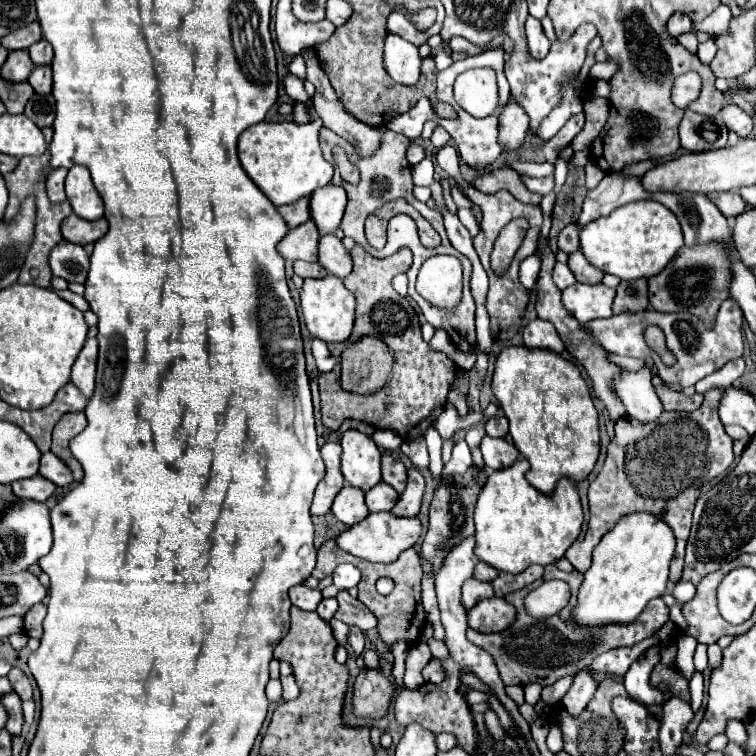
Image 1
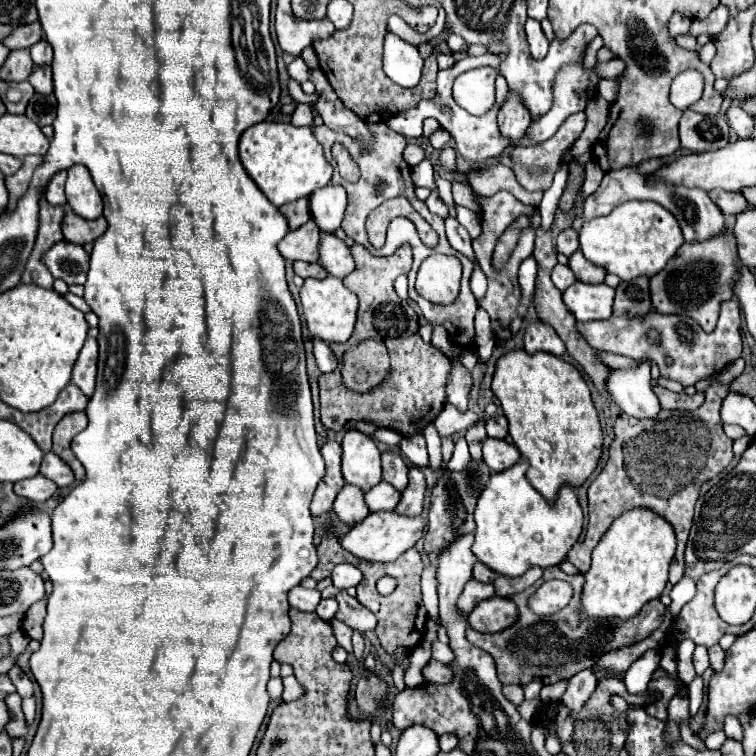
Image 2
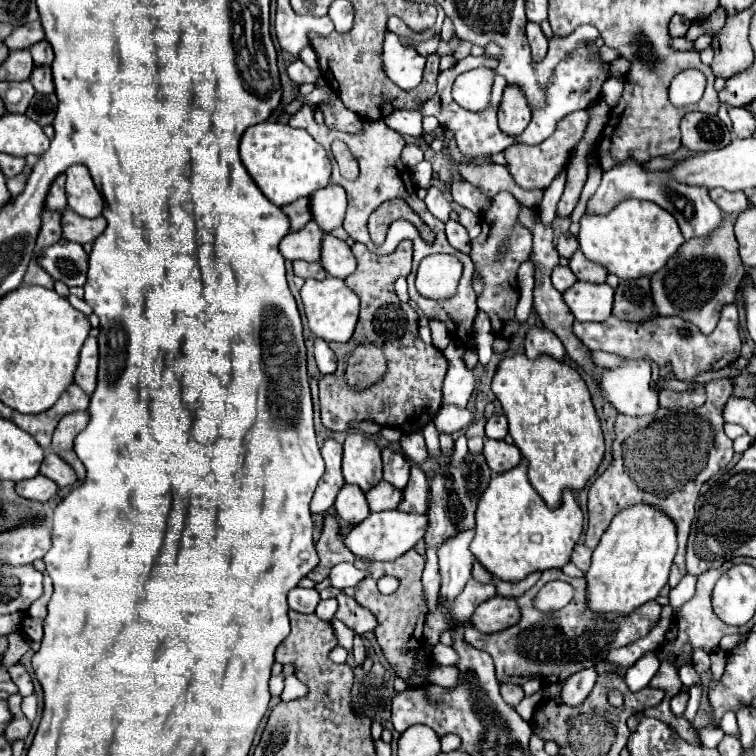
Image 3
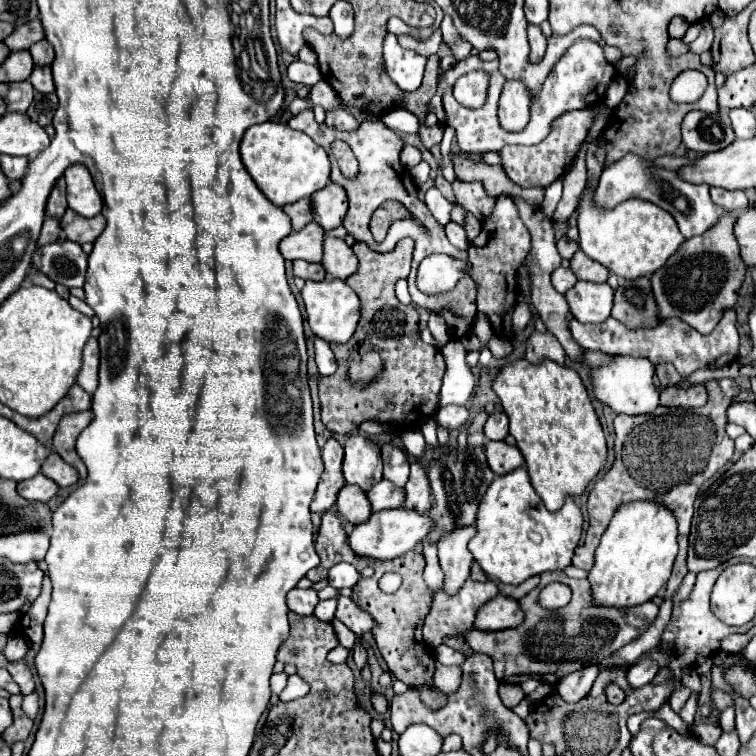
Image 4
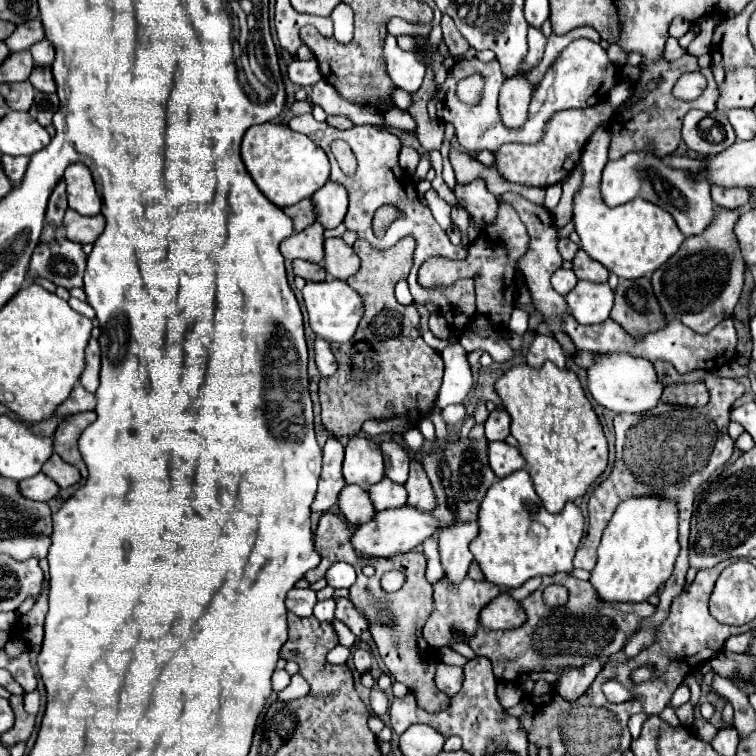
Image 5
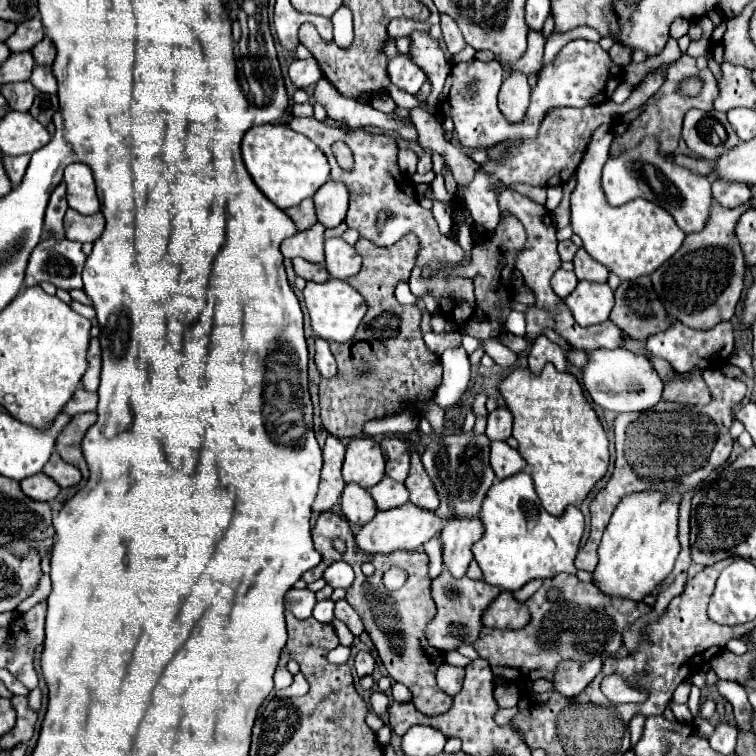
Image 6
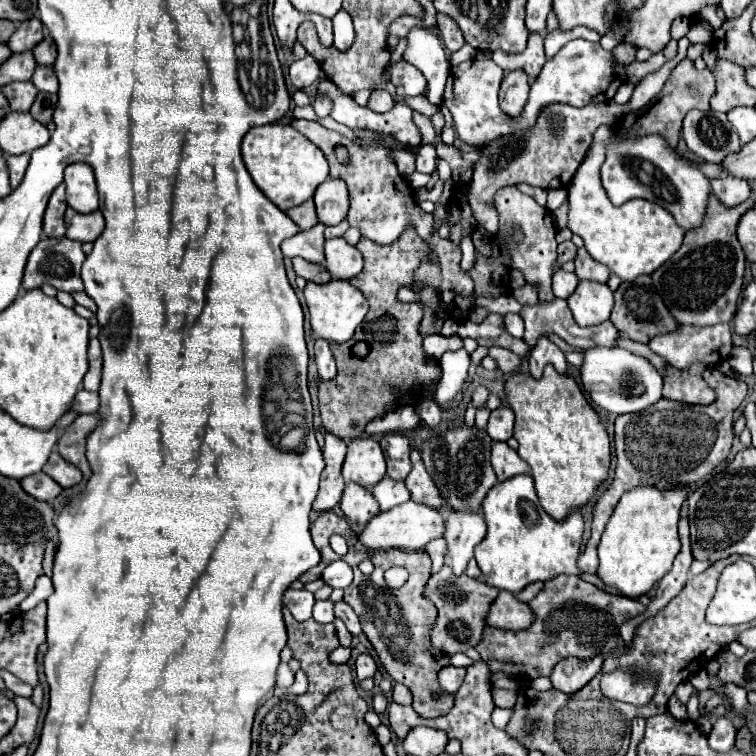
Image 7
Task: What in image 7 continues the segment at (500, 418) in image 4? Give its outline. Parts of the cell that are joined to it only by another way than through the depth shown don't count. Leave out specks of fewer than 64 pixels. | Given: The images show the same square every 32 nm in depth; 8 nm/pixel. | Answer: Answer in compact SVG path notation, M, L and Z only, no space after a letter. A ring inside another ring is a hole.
M500 406L490 412L486 432L492 440L508 440L512 436L512 428L514 428L514 414L510 408Z

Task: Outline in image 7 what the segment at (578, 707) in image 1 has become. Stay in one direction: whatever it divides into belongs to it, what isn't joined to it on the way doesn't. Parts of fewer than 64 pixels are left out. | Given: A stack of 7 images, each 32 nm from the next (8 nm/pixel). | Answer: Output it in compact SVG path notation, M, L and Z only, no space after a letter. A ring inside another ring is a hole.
M594 656L592 660L560 660L560 664L556 664L550 680L554 684L556 690L564 692L566 696L576 694L578 690L582 690L602 668L602 656Z

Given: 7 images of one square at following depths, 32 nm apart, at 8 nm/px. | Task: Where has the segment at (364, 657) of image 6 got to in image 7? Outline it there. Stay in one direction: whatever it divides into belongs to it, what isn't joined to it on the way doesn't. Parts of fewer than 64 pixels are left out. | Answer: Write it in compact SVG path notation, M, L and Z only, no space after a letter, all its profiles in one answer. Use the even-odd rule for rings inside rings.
M360 654L356 658L356 674L358 674L358 680L364 680L364 678L372 678L376 672L376 662L370 654Z

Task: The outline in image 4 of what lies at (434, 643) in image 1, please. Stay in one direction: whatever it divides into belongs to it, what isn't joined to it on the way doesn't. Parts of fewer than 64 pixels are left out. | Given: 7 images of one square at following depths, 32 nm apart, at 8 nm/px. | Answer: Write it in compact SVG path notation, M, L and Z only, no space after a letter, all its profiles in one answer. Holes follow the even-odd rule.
M440 644L440 646L434 650L434 656L436 656L436 660L442 662L442 664L458 664L458 662L462 660L462 654L460 654L458 650L452 650L452 648L444 646L444 644Z

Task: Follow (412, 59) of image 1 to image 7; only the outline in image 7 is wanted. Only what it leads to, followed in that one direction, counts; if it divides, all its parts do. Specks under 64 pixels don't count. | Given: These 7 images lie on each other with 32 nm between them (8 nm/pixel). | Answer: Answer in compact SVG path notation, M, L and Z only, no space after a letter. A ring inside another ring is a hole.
M404 58L390 64L390 78L396 86L398 96L418 96L426 86L424 74Z

